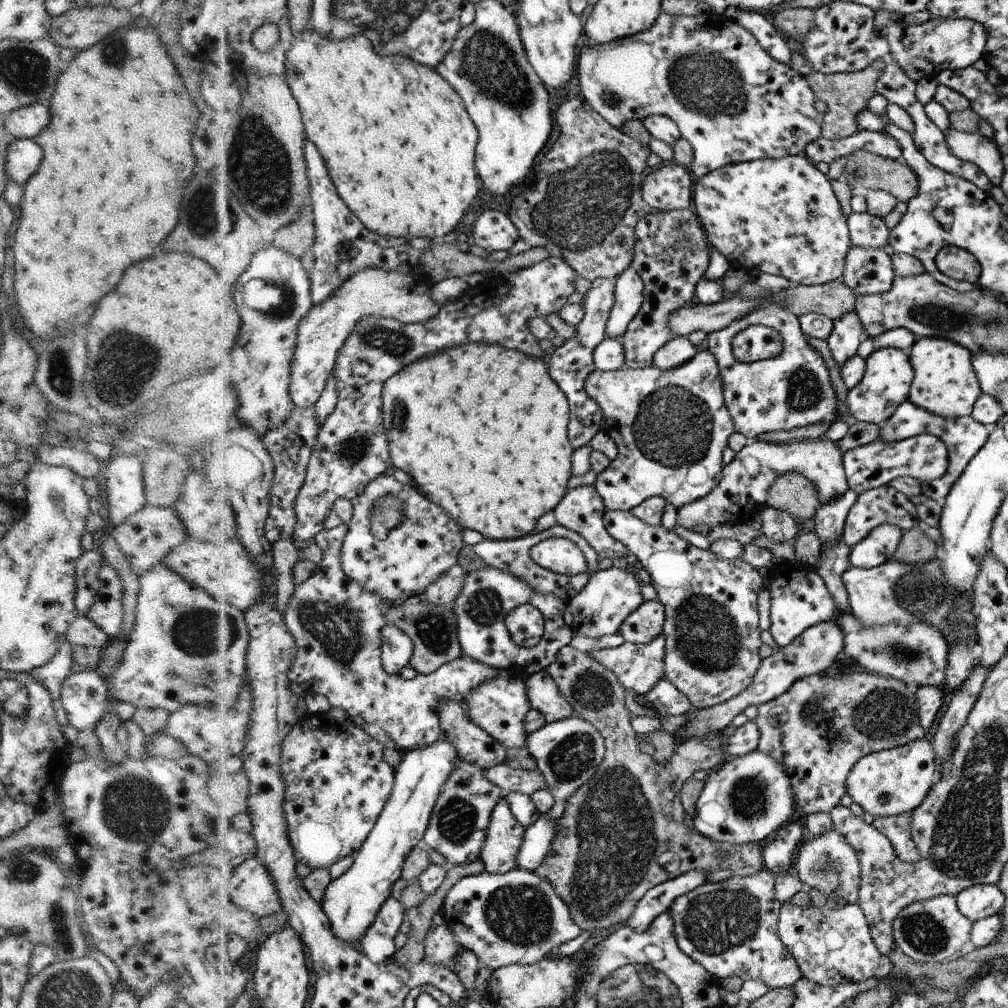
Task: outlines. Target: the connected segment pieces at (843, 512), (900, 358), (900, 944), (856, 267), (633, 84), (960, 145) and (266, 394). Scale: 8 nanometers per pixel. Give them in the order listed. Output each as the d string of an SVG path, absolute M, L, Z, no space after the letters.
M851 489L839 497L835 497L830 503L822 503L814 518L814 532L820 538L823 548L842 541L845 523L857 502L859 494Z
M878 348L865 360L866 373L864 379L846 394L847 414L853 422L863 421L878 426L885 424L904 402L909 401L912 389L914 370L907 352L896 348Z
M942 895L908 906L900 914L893 926L893 936L897 948L915 962L939 965L948 961L950 956L960 952L970 939L970 920L961 914L956 898Z
M851 246L841 280L858 295L885 294L895 277L891 257L883 249Z
M662 11L657 22L645 32L636 33L628 38L620 38L608 42L608 44L584 46L582 54L578 58L578 82L585 101L591 103L593 109L598 111L598 114L601 114L602 118L605 118L606 122L609 122L614 128L620 128L620 118L622 118L622 124L625 124L632 118L638 118L642 121L650 115L670 117L678 125L681 136L693 146L693 162L689 169L696 179L730 164L746 163L759 159L780 159L805 153L808 146L821 137L821 130L824 128L824 115L815 110L816 96L805 78L796 70L778 63L776 59L762 49L752 31L748 31L741 24L734 22L732 18L726 18L726 16L720 16L720 22L711 19L705 25L695 26L691 25L688 19L686 21L682 15L678 16Z
M952 127L943 134L950 151L957 158L975 163L983 170L993 187L999 187L1005 167L992 138L982 136L979 130L975 134L970 134Z
M275 242L256 254L252 266L236 285L244 327L229 371L240 396L240 426L254 428L263 438L286 424L297 407L292 395L294 358L302 321L315 307L313 286L311 272L302 260L278 248Z

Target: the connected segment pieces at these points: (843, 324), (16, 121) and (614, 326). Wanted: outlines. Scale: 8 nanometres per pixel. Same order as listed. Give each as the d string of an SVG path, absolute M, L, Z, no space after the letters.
M854 311L834 321L827 342L838 367L844 367L844 364L857 354L857 349L865 335L864 328Z
M32 104L6 113L2 119L12 141L36 138L50 122L50 106Z
M631 264L617 276L614 286L614 304L610 311L610 318L608 318L606 323L605 338L622 339L629 326L629 322L638 314L638 311L642 308L642 303L645 301L645 283L642 282L641 275L632 268Z

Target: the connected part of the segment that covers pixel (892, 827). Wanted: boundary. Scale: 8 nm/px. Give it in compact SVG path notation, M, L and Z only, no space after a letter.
M910 812L899 816L876 817L872 824L881 834L892 840L899 858L907 862L912 862L915 854L915 843L911 838L912 816Z

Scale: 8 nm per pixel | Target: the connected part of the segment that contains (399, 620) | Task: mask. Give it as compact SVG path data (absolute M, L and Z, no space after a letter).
M415 599L409 600L402 606L392 606L386 610L388 620L400 626L414 640L415 656L411 666L418 674L432 675L442 669L442 666L458 661L463 656L464 649L459 640L460 626L454 607L454 604L430 604Z

